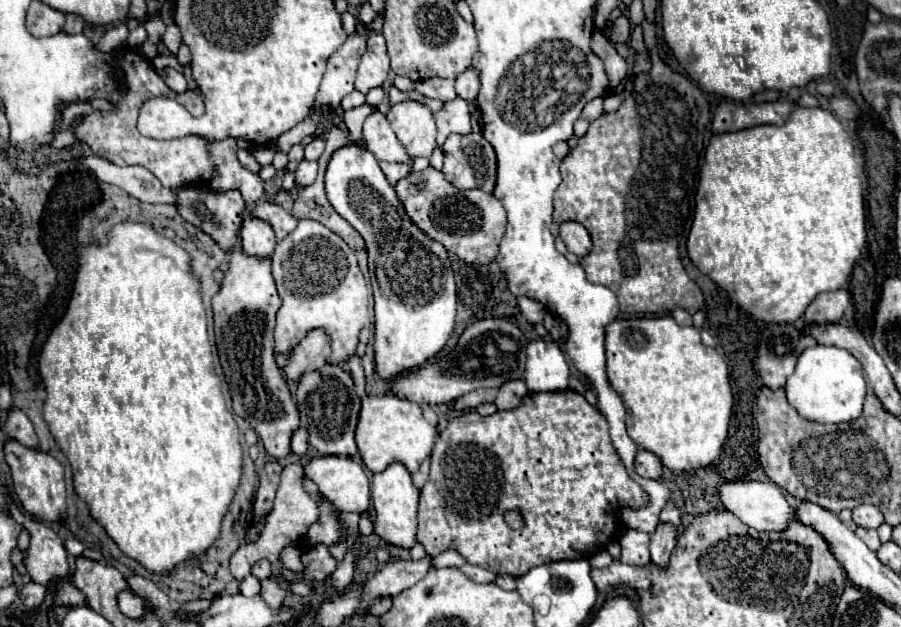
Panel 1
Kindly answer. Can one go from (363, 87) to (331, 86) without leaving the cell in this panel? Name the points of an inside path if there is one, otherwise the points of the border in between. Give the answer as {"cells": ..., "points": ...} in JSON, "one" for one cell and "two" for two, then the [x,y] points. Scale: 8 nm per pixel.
{"cells":"two","points":[[355,90],[354,81],[356,78],[356,71],[360,62],[360,57],[362,57],[362,55],[366,52],[368,39],[372,35],[382,33]]}

